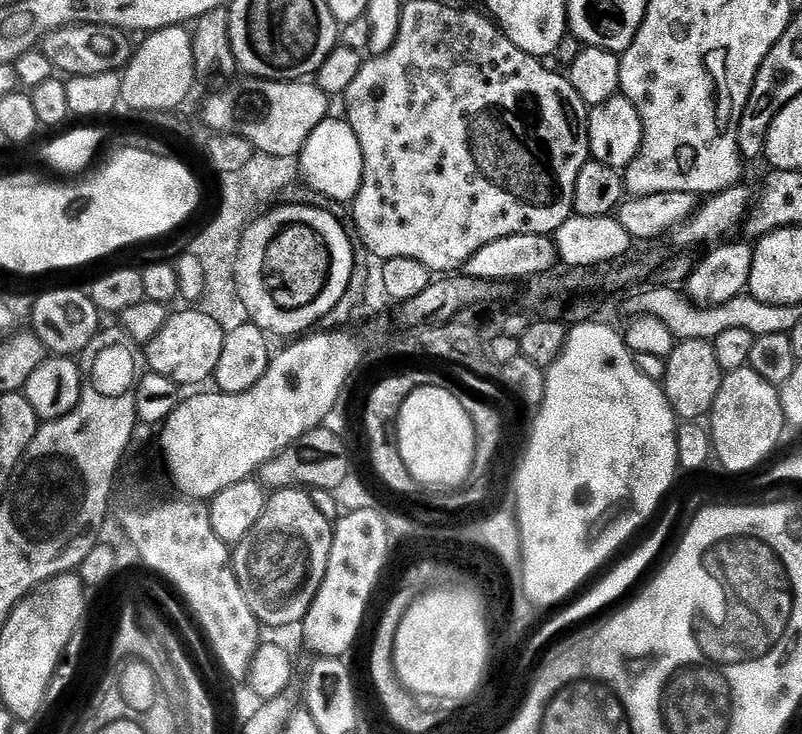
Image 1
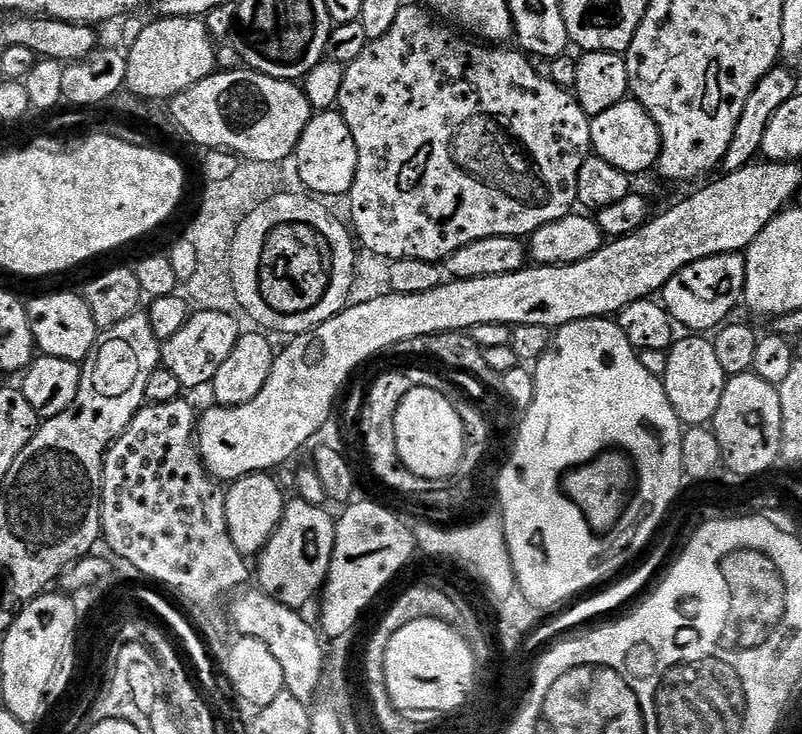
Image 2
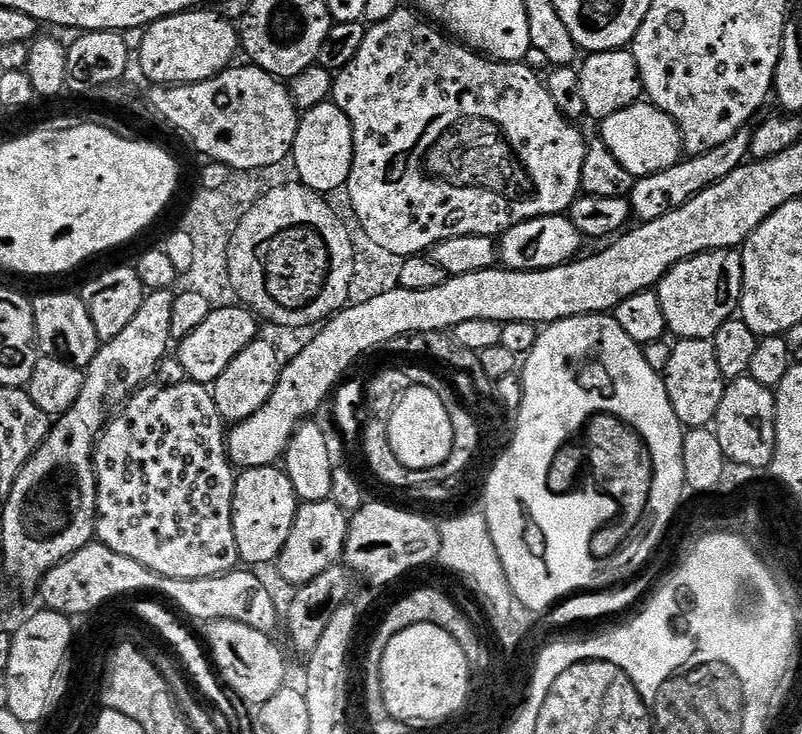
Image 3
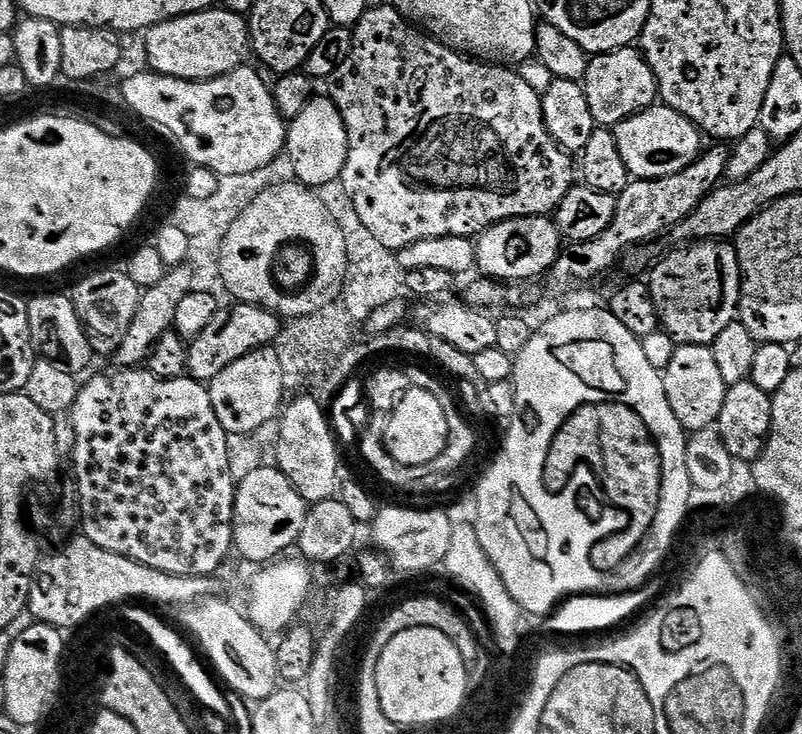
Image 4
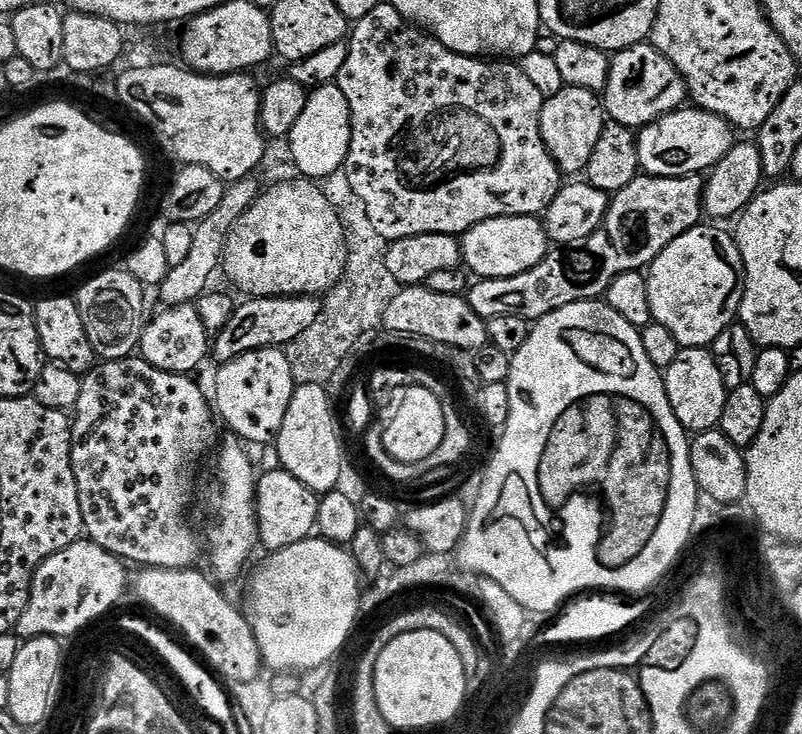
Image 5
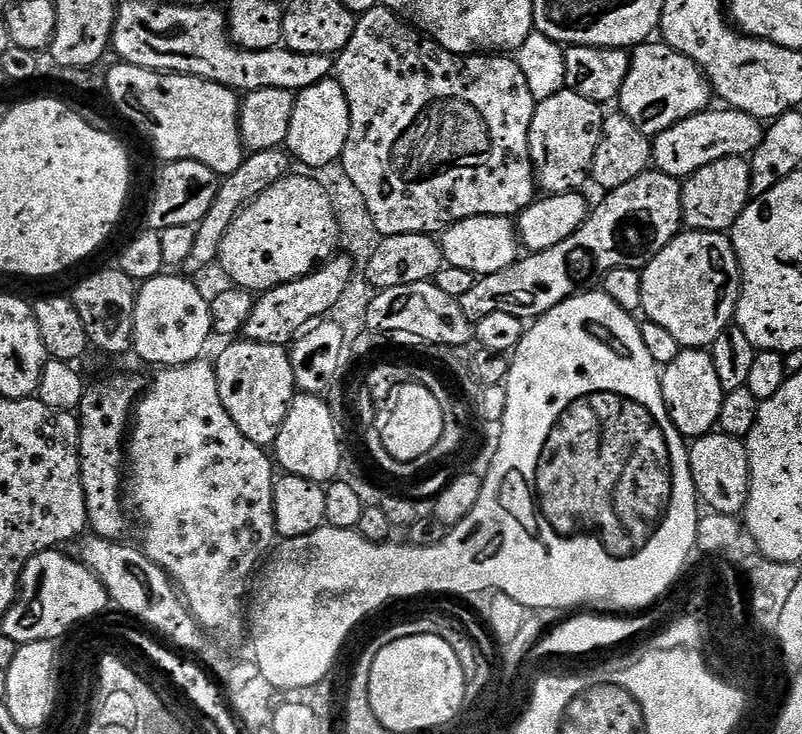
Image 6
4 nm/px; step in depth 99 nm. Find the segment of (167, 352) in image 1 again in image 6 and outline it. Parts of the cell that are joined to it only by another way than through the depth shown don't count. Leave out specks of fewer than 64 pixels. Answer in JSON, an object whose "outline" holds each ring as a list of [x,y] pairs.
{"outline":[[[337,254],[310,275],[298,278],[294,282],[286,282],[268,292],[259,293],[252,305],[250,318],[246,318],[243,339],[270,346],[291,345],[305,329],[315,325],[321,318],[327,317],[324,315],[327,312],[329,315],[338,306],[338,298],[342,298],[346,286],[354,278],[352,267],[354,261],[351,256]]]}

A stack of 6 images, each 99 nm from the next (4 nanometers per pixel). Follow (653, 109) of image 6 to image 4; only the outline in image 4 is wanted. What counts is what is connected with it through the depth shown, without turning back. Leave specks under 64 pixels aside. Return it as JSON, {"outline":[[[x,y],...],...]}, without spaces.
{"outline":[[[635,47],[601,52],[588,61],[588,72],[583,86],[597,125],[615,129],[626,118],[653,107],[658,100],[658,87],[654,70],[646,62],[643,52]]]}

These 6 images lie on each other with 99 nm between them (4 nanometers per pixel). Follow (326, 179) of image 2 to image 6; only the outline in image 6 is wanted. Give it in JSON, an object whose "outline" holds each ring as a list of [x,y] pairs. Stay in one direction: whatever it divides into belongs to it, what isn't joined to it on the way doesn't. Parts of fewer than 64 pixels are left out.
{"outline":[[[334,78],[318,82],[295,93],[294,118],[290,118],[290,134],[287,151],[293,161],[301,160],[308,170],[337,163],[344,155],[344,147],[350,134],[350,106],[340,83]]]}

